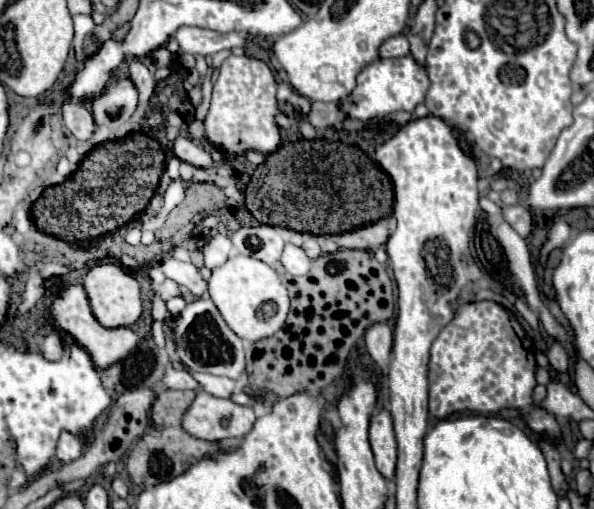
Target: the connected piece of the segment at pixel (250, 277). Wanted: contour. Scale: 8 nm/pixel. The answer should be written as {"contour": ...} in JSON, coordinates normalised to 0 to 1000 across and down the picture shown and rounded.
{"contour":[[[399,501],[359,528],[352,548],[352,580],[389,650],[423,674],[456,662],[463,650],[470,650],[487,615],[487,580],[470,540],[429,505]]]}

